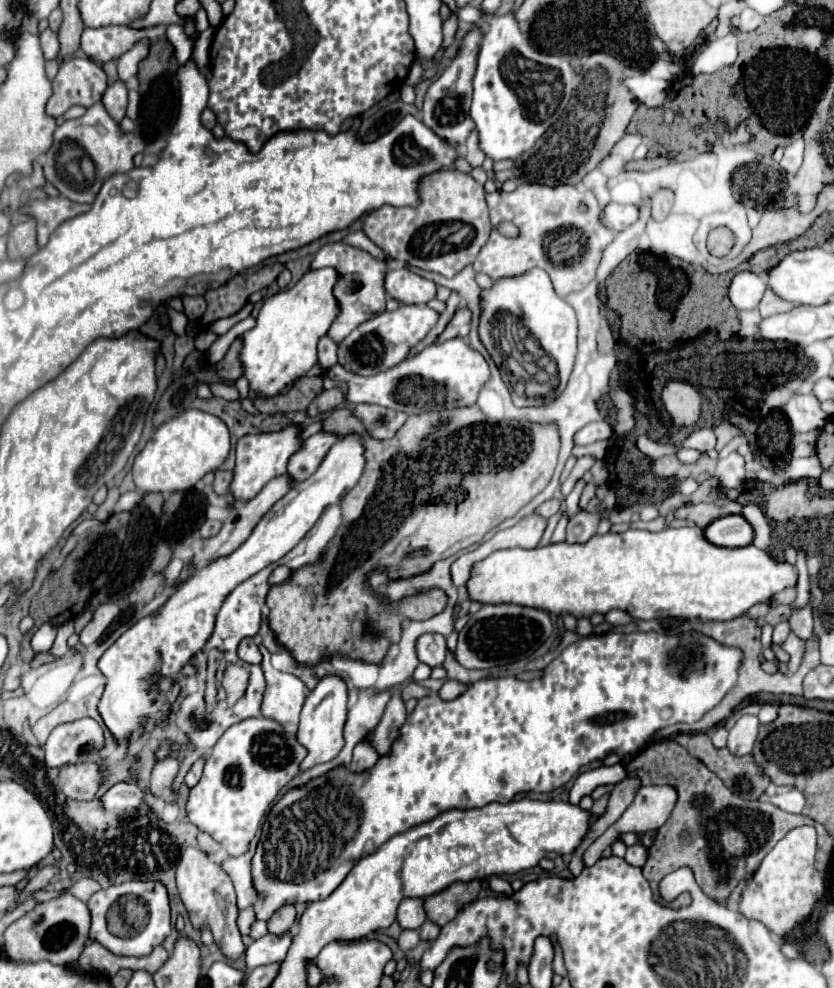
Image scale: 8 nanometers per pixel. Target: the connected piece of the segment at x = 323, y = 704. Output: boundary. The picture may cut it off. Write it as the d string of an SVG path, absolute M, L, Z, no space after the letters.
M324 675L318 681L318 685L308 693L302 713L300 713L300 729L298 729L298 741L308 749L308 755L300 765L302 771L318 763L326 763L340 753L344 745L342 731L344 731L346 713L348 713L346 703L348 703L348 689L346 689L344 679L338 675Z

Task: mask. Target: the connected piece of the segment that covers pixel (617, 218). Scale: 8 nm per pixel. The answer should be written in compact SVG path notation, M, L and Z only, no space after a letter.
M610 203L610 205L604 209L602 221L604 221L604 225L608 225L610 229L624 231L624 229L626 229L626 227L624 227L624 205Z

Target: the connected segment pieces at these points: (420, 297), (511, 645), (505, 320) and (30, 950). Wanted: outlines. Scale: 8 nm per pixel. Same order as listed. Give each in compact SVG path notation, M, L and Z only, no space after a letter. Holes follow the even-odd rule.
M394 269L386 273L386 293L400 303L428 303L436 297L436 283L410 269Z
M514 603L484 605L474 613L458 633L456 659L466 669L490 669L504 663L514 663L532 655L552 635L552 621L546 611L522 607Z
M534 267L516 277L502 277L480 293L478 335L502 373L516 407L544 405L562 393L576 357L576 333L576 313L556 295L544 269ZM506 331L514 331L510 347L520 347L518 355L506 349Z
M70 893L38 903L24 917L14 921L4 933L4 953L18 961L50 961L56 965L76 963L90 931L90 911L84 901Z

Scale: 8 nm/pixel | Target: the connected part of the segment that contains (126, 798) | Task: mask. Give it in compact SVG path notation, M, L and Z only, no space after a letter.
M118 783L114 787L110 787L104 797L102 803L108 811L114 813L128 813L128 811L136 811L140 807L144 807L144 791L136 789L134 785L126 785L126 783Z

